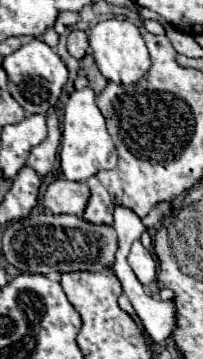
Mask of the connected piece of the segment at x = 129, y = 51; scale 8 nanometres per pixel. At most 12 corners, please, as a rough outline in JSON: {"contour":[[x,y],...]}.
{"contour":[[129,20],[89,28],[101,74],[137,84],[151,66],[145,40]]}

